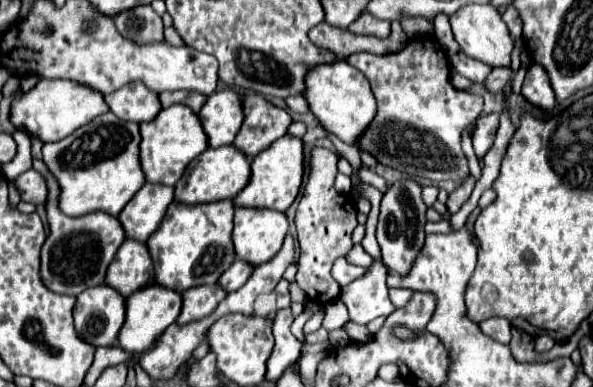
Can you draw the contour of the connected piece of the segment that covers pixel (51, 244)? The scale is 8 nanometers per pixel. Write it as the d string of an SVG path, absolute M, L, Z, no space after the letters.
M42 159L34 161L34 169L50 185L50 193L48 193L48 199L46 199L50 235L46 237L46 243L42 247L40 275L42 275L44 285L52 293L74 295L76 297L90 287L102 285L106 269L108 269L110 261L114 259L120 243L124 241L124 231L120 231L120 221L118 219L108 219L108 215L88 215L88 219L68 219L56 207L58 191L56 191L56 185L50 183L50 181L56 181L56 179L52 179L52 173L44 167Z

